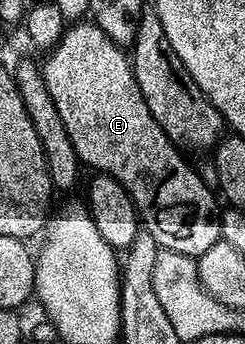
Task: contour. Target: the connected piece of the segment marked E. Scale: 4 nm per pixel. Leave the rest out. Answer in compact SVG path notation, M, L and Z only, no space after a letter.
M77 20L66 29L64 36L59 39L57 45L44 55L45 62L40 63L41 75L47 84L47 92L51 92L51 100L55 100L55 108L59 111L59 117L63 119L63 124L67 128L67 136L71 136L71 144L82 163L88 169L90 166L90 171L99 174L110 174L112 178L119 180L119 184L123 184L123 188L131 196L133 205L137 207L144 230L151 232L151 236L155 236L160 249L179 252L187 255L188 258L196 260L203 252L207 252L207 248L211 248L211 244L221 241L219 205L217 206L216 200L213 199L213 194L209 191L208 184L189 167L189 162L185 159L188 157L173 145L173 142L163 132L163 128L159 128L155 116L151 116L151 108L147 108L147 100L143 100L143 92L139 92L139 84L133 75L133 64L130 55L126 51L124 54L121 50L124 49L115 40L111 40L111 36L107 36L107 32L103 32L103 28L99 28L92 20Z

